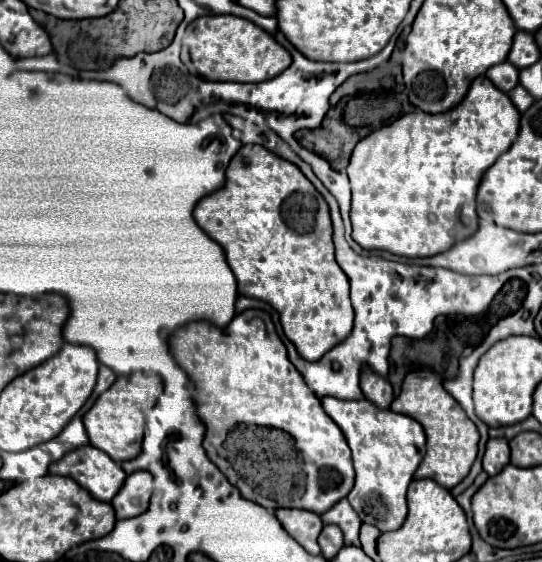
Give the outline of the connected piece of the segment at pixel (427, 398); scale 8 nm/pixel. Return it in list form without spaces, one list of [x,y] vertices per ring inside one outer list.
[[[430,369],[410,371],[402,383],[400,397],[394,399],[390,409],[416,419],[426,431],[426,455],[414,479],[432,479],[446,489],[456,487],[468,475],[476,459],[480,435],[476,425],[458,407],[458,403],[450,399],[450,393],[442,387],[442,381]]]

